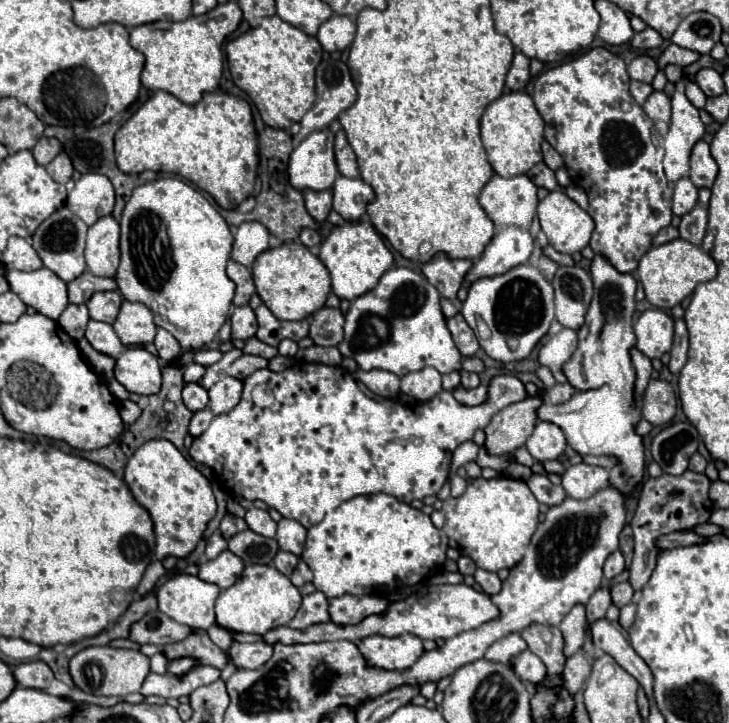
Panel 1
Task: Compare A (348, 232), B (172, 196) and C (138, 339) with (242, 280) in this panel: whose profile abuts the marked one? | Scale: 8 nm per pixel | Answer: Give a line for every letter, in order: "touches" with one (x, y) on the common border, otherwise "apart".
A: apart
B: touches (232, 281)
C: apart

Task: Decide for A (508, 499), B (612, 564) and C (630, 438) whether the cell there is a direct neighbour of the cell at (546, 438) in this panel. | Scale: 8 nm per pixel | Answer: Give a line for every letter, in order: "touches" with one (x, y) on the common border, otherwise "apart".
A: apart
B: apart
C: touches (558, 427)

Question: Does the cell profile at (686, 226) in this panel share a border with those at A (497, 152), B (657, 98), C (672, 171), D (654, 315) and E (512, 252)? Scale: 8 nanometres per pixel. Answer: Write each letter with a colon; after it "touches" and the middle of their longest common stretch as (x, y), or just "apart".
A: apart
B: apart
C: apart
D: apart
E: apart

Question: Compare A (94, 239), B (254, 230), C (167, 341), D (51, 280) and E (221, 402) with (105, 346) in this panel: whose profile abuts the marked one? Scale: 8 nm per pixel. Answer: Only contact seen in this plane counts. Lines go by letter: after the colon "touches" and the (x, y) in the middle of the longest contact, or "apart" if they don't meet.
A: apart
B: apart
C: apart
D: apart
E: apart

